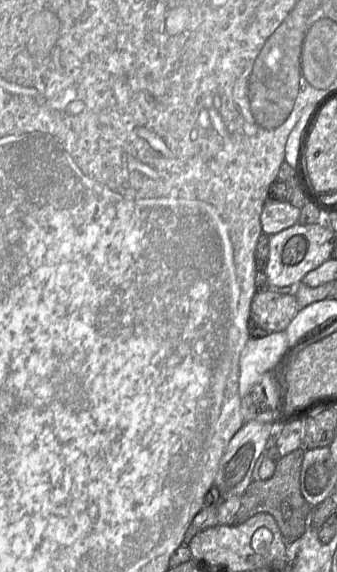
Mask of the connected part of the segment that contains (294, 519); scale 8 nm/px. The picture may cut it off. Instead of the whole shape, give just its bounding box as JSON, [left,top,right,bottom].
[239,447,312,547]

